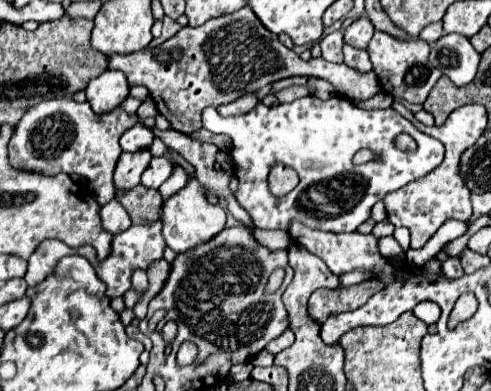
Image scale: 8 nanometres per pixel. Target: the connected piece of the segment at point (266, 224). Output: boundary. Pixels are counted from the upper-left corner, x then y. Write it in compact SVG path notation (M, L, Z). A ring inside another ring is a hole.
M308 95L278 107L258 103L250 113L236 117L222 117L216 109L208 107L204 109L202 123L208 131L232 139L230 155L234 165L238 165L234 171L240 179L234 197L250 215L254 227L260 229L282 229L296 219L310 229L332 233L356 231L370 217L370 209L376 201L428 175L444 159L444 145L420 133L396 111L380 109L366 113L338 95L328 101ZM400 133L406 133L416 141L414 151L402 151L394 145L394 139ZM362 147L376 151L380 161L354 165L352 157ZM268 163L286 163L298 171L298 187L284 197L274 197L266 183Z

